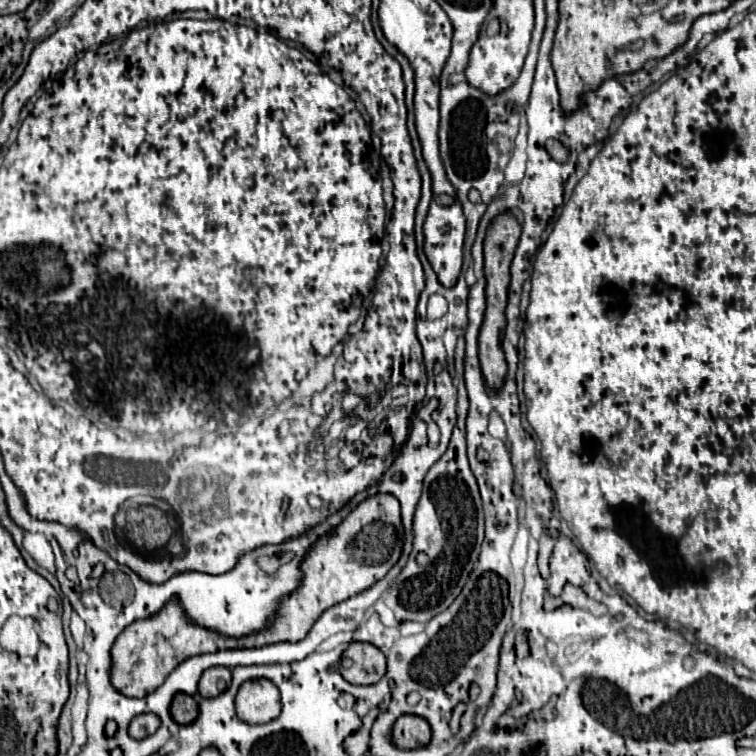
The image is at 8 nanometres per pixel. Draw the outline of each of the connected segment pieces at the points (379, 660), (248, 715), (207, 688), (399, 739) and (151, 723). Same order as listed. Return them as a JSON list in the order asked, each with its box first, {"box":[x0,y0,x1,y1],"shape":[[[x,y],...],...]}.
[{"box":[340,643,386,685],"shape":[[[350,643],[342,653],[340,675],[352,685],[372,685],[386,673],[386,657],[370,643]]]},{"box":[236,679,280,723],"shape":[[[270,679],[242,683],[236,695],[236,713],[246,723],[268,723],[280,715],[280,693]]]},{"box":[198,667,232,697],"shape":[[[210,667],[204,671],[198,683],[198,693],[202,697],[218,697],[230,685],[232,671],[228,667]]]},{"box":[392,715,432,749],"shape":[[[402,715],[392,727],[392,741],[400,749],[418,749],[428,745],[432,729],[424,717]]]},{"box":[130,713,160,739],"shape":[[[142,713],[138,717],[132,719],[130,723],[130,735],[134,739],[144,739],[148,735],[152,735],[156,729],[160,727],[160,719],[154,713]]]}]

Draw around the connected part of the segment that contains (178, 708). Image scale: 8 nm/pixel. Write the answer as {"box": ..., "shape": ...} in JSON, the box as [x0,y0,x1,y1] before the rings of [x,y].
{"box":[170,693,198,725],"shape":[[[178,693],[178,695],[172,699],[170,713],[172,713],[172,717],[174,717],[176,723],[188,725],[188,723],[192,723],[192,721],[198,717],[198,703],[196,703],[196,699],[194,699],[192,695]]]}

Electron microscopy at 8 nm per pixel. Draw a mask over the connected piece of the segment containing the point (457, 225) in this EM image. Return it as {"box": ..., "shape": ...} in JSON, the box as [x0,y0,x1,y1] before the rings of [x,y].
{"box":[424,201,466,287],"shape":[[[436,201],[430,203],[430,211],[428,217],[424,221],[424,253],[434,269],[434,273],[438,275],[438,281],[444,287],[454,287],[454,283],[458,281],[458,275],[462,271],[462,245],[464,245],[464,233],[466,233],[466,219],[462,213],[462,205],[458,201],[454,201],[448,207],[438,205]]]}

